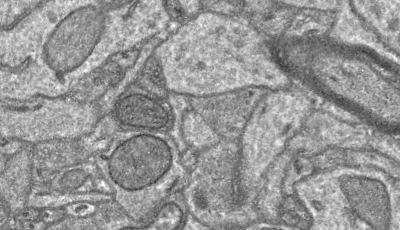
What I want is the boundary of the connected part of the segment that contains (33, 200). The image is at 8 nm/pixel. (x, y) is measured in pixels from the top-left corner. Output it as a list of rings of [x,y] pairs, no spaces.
[[[32,184],[27,196],[26,206],[35,209],[62,208],[77,202],[99,204],[113,200],[113,195],[91,191],[88,193],[60,193],[48,184]]]

